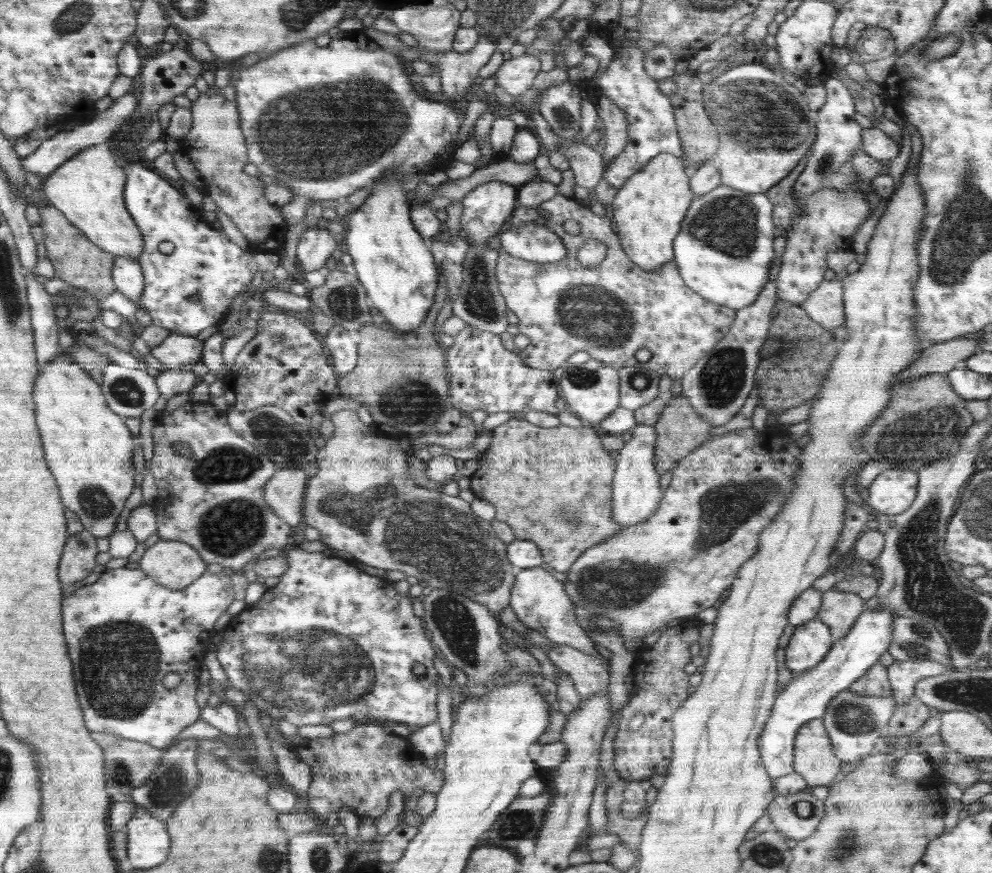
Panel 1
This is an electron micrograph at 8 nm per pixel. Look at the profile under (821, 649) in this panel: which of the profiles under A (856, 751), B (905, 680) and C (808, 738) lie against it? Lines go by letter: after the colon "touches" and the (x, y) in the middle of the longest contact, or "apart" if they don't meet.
A: apart
B: apart
C: apart

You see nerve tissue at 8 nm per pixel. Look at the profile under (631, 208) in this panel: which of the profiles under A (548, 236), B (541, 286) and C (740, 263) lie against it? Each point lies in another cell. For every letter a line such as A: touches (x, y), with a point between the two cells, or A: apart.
A: apart
B: touches (633, 261)
C: touches (672, 245)

